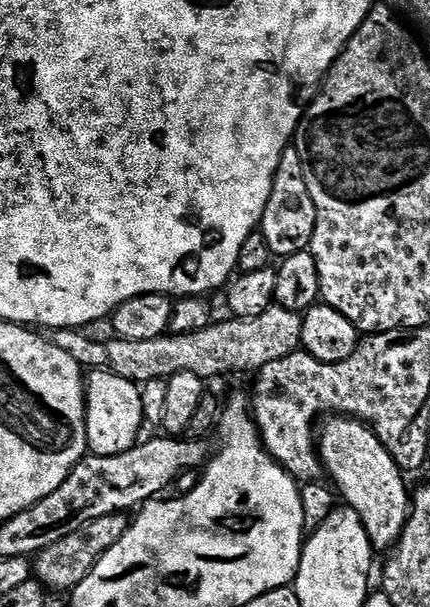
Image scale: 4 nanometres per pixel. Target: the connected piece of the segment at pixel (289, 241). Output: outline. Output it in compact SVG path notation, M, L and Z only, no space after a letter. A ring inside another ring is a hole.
M292 144L281 152L281 160L273 176L273 188L269 192L269 204L265 204L258 229L265 236L265 244L269 244L272 255L282 260L308 249L316 228L317 208L313 204L313 196L309 196L309 184L305 184L305 164L301 164L301 152L297 152Z

